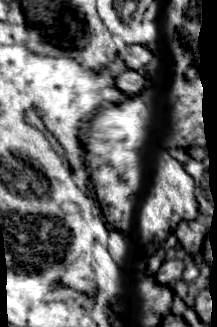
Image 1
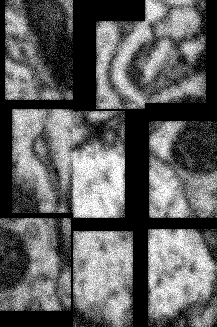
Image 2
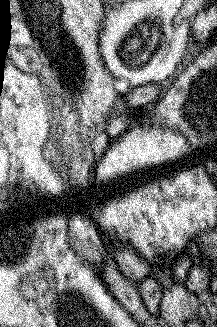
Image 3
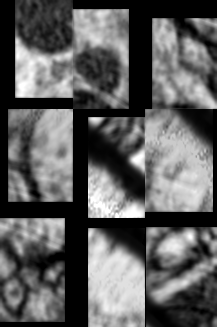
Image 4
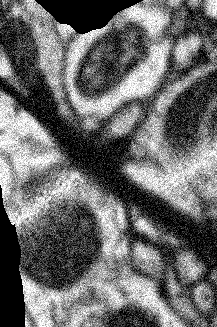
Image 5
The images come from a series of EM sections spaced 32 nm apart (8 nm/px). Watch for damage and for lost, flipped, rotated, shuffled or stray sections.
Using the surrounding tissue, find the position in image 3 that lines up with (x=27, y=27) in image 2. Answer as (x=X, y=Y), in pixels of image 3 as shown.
(x=29, y=32)

